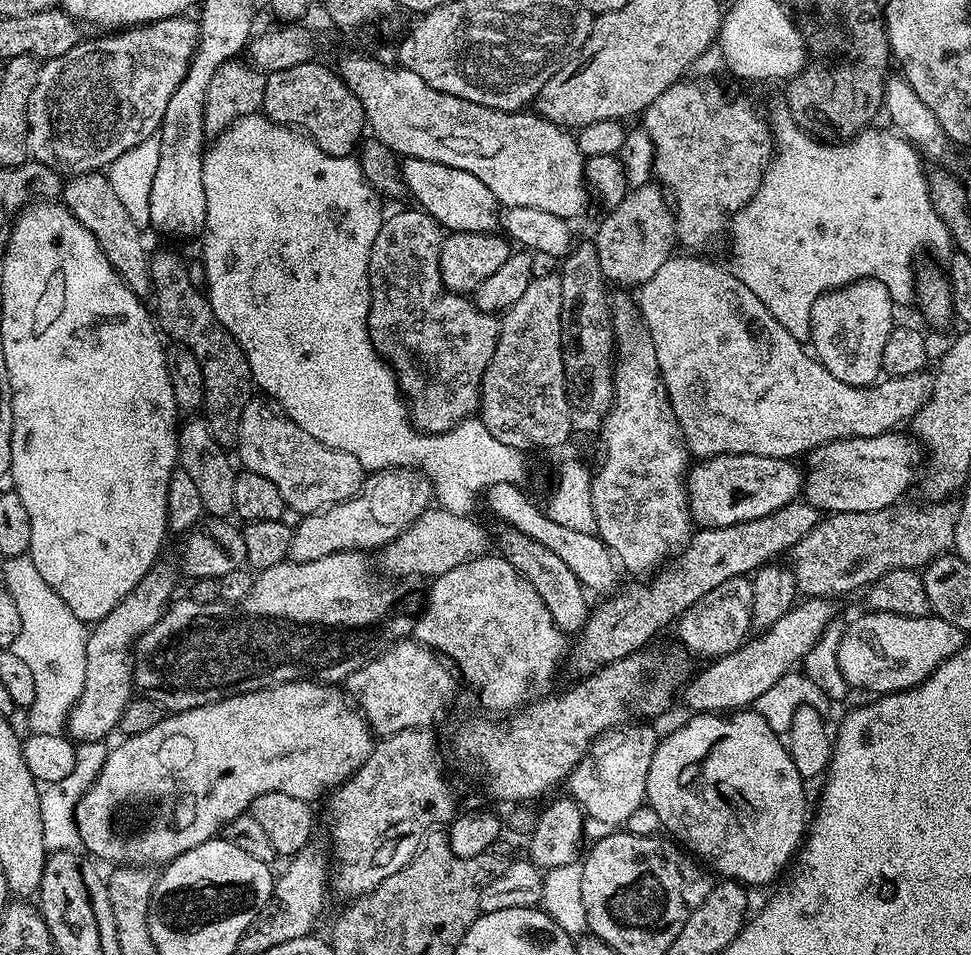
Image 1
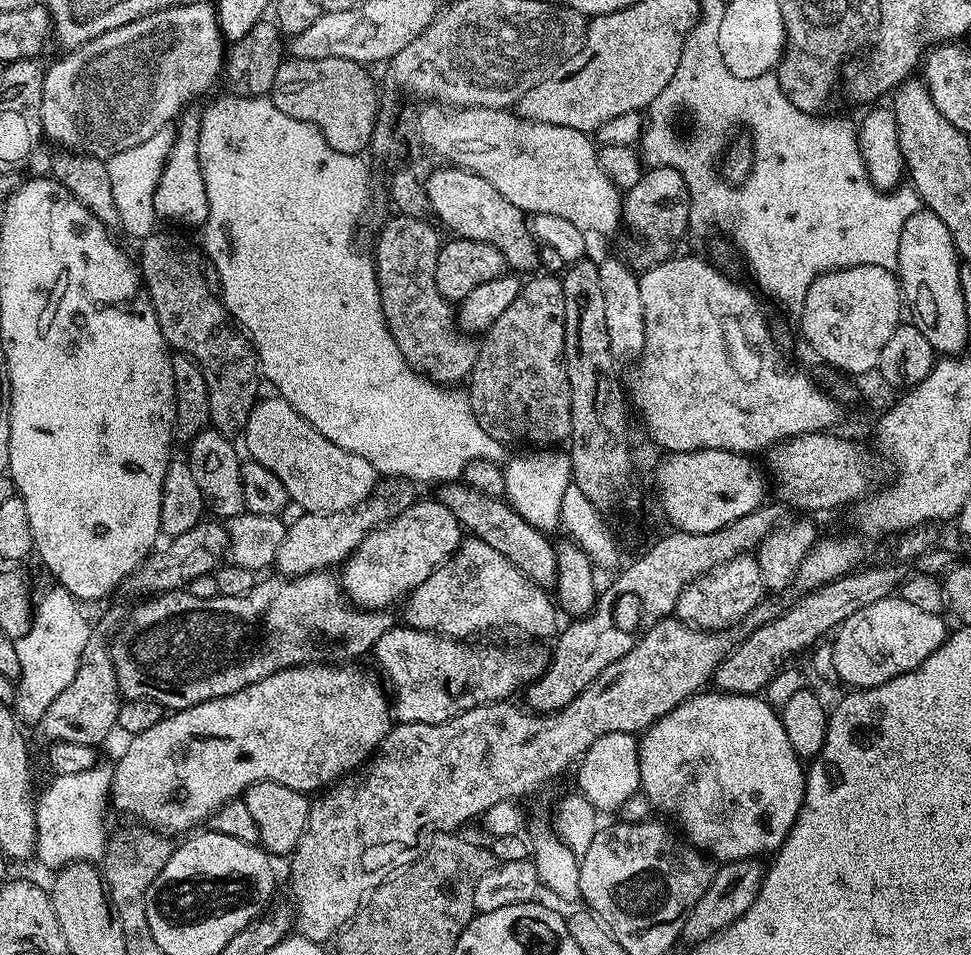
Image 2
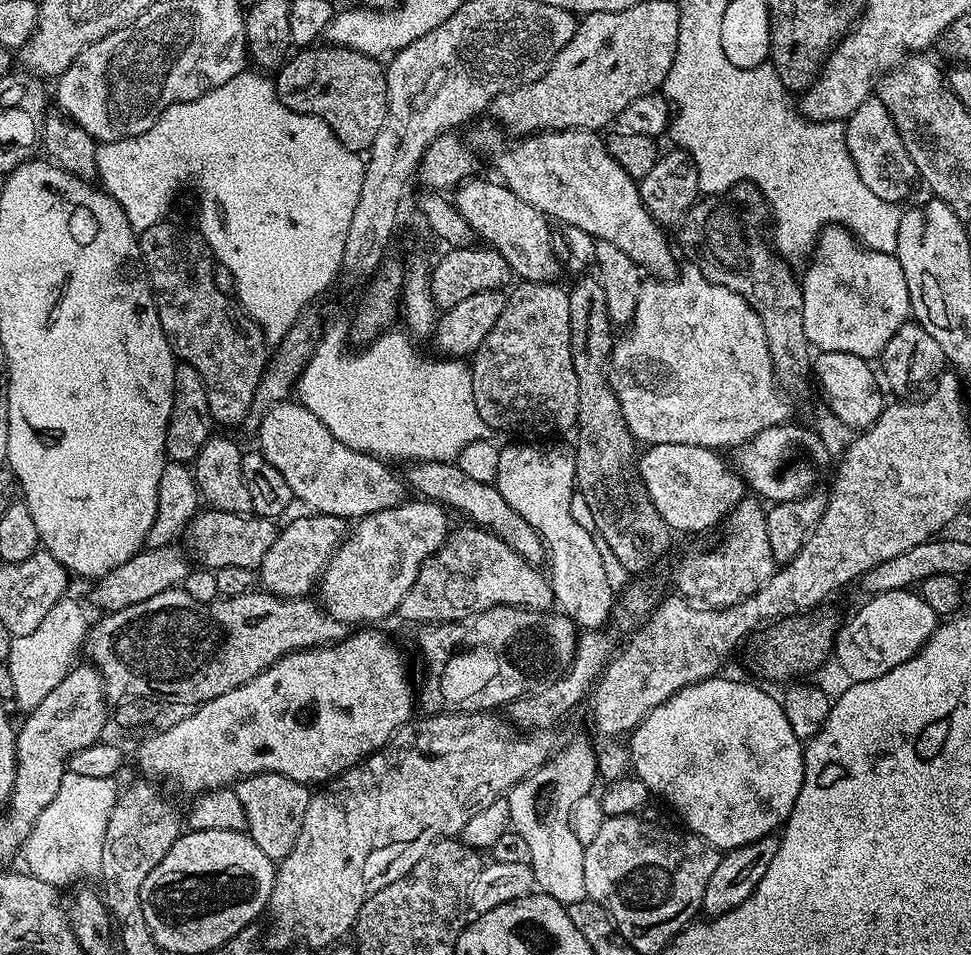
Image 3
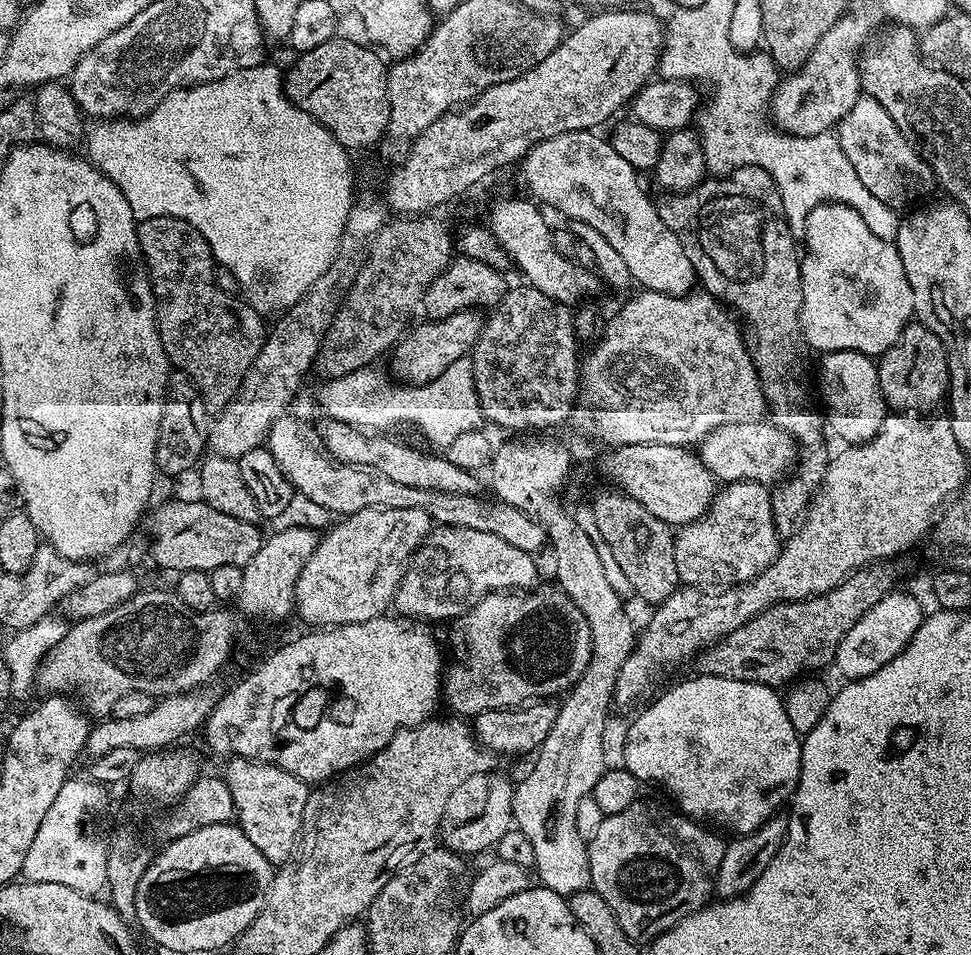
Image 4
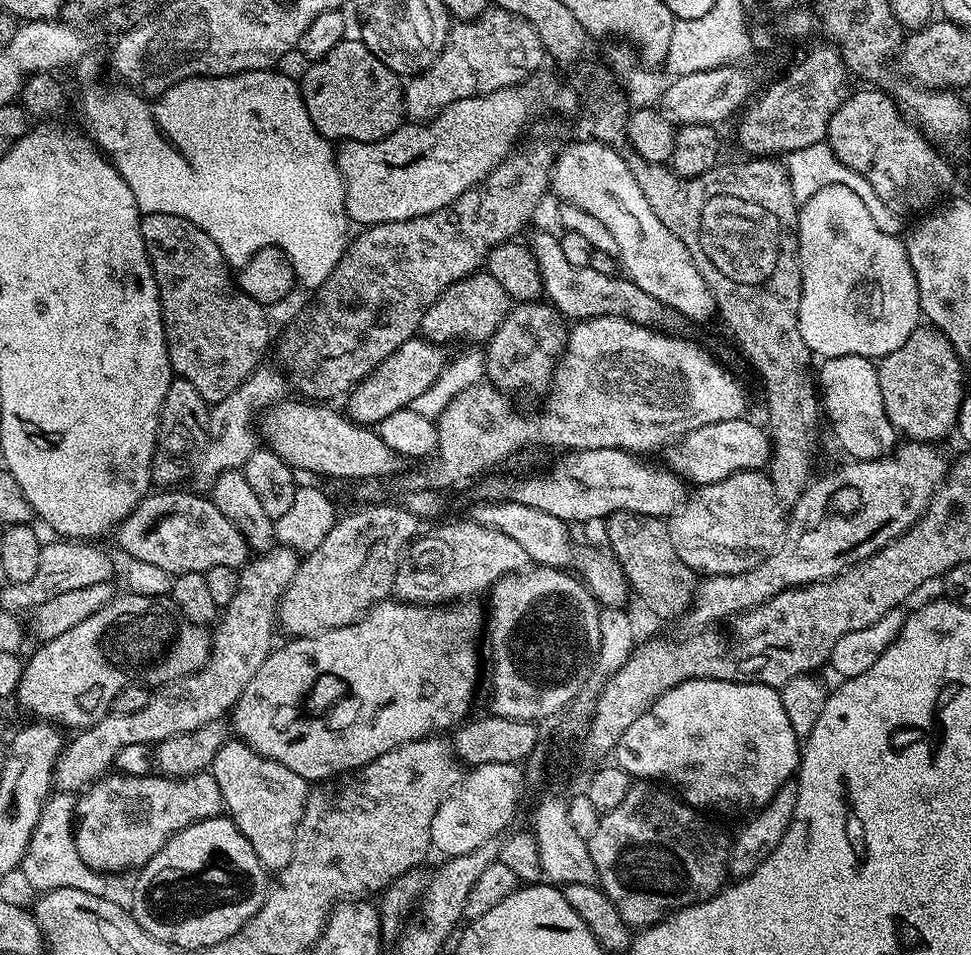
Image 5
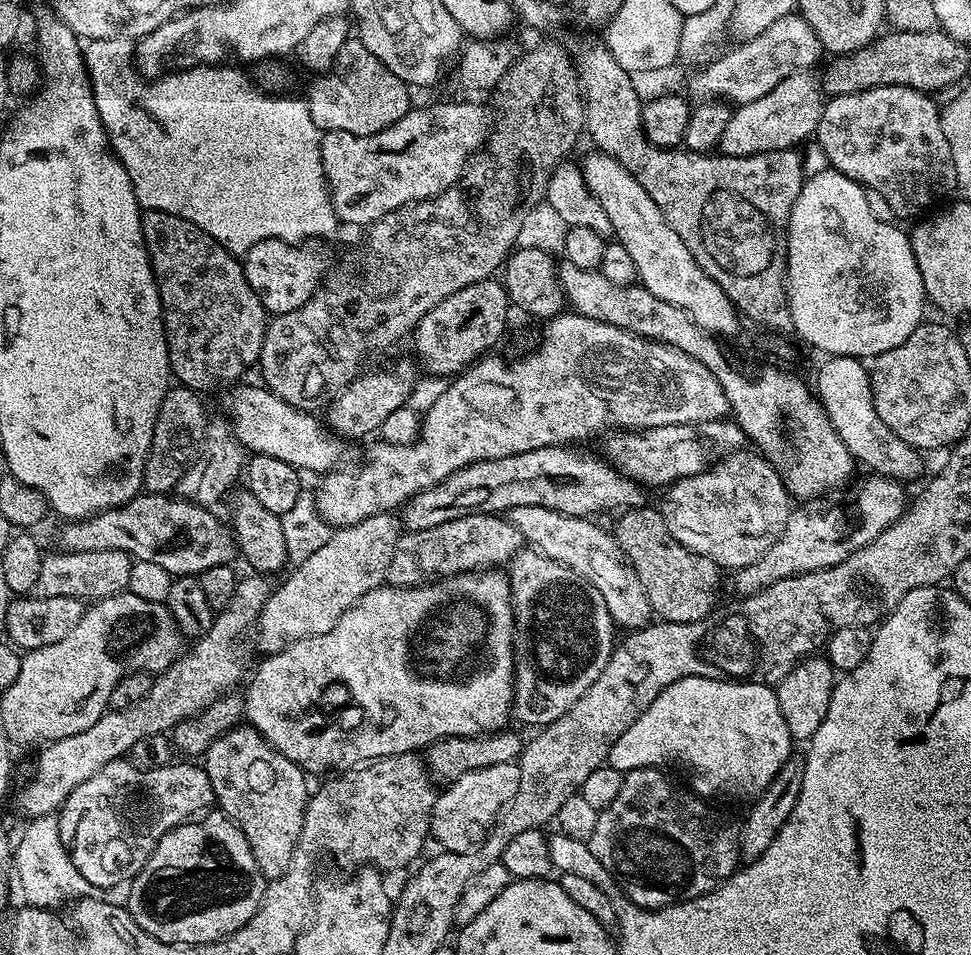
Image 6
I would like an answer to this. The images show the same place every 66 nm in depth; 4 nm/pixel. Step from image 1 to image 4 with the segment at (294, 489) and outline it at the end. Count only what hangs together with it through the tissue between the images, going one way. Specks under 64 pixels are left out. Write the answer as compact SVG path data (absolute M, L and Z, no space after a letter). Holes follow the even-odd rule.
M282 415L273 422L266 447L270 454L274 454L274 462L282 466L282 472L286 474L293 489L299 495L318 502L318 506L326 506L329 513L343 518L367 508L417 508L426 510L426 514L436 526L483 530L485 534L498 534L498 538L510 542L510 546L518 546L518 550L526 550L533 554L539 553L540 547L545 547L545 527L522 510L501 503L496 498L482 500L483 497L479 495L442 493L404 486L386 478L385 474L379 473L375 468L342 464L332 459L325 451L321 433L316 428L312 429L306 421L292 415Z

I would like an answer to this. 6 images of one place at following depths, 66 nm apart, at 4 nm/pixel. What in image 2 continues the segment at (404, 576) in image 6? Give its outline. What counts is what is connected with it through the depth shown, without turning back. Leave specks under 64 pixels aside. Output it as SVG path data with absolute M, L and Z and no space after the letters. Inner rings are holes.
M475 538L461 539L460 549L458 549L445 564L436 568L434 574L430 574L430 578L426 578L426 582L422 582L422 586L418 586L410 593L403 607L404 606L403 623L407 625L407 627L417 628L422 632L435 632L437 636L446 636L457 642L467 641L469 638L472 638L468 636L476 636L479 632L488 632L491 628L513 628L514 631L525 632L528 636L549 636L549 638L555 637L558 632L558 624L556 628L556 612L558 613L558 608L554 603L553 597L549 595L545 589L536 585L530 578L526 578L526 574L522 574L518 571L509 560L502 558L502 554L498 554L498 550L492 549L491 546L486 546L486 542L482 542Z

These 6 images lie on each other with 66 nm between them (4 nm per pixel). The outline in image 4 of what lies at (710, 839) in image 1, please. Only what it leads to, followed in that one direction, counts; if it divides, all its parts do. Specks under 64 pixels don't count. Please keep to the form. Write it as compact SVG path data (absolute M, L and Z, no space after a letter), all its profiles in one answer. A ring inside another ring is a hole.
M696 674L693 677L693 680L684 680L681 684L676 684L673 688L666 689L649 708L642 709L633 718L632 725L629 726L628 733L624 736L623 767L630 774L636 776L640 782L657 780L676 799L677 805L675 804L675 807L683 815L690 816L693 820L703 822L705 825L715 826L717 829L725 828L725 830L720 829L725 833L732 832L731 834L749 836L751 832L762 827L769 818L777 815L781 811L780 807L783 804L785 807L791 801L792 794L796 791L796 784L800 780L801 737L794 726L790 724L790 718L787 717L787 706L777 689L765 684L742 682L741 680L731 680L731 678L722 678L721 676L701 676Z

